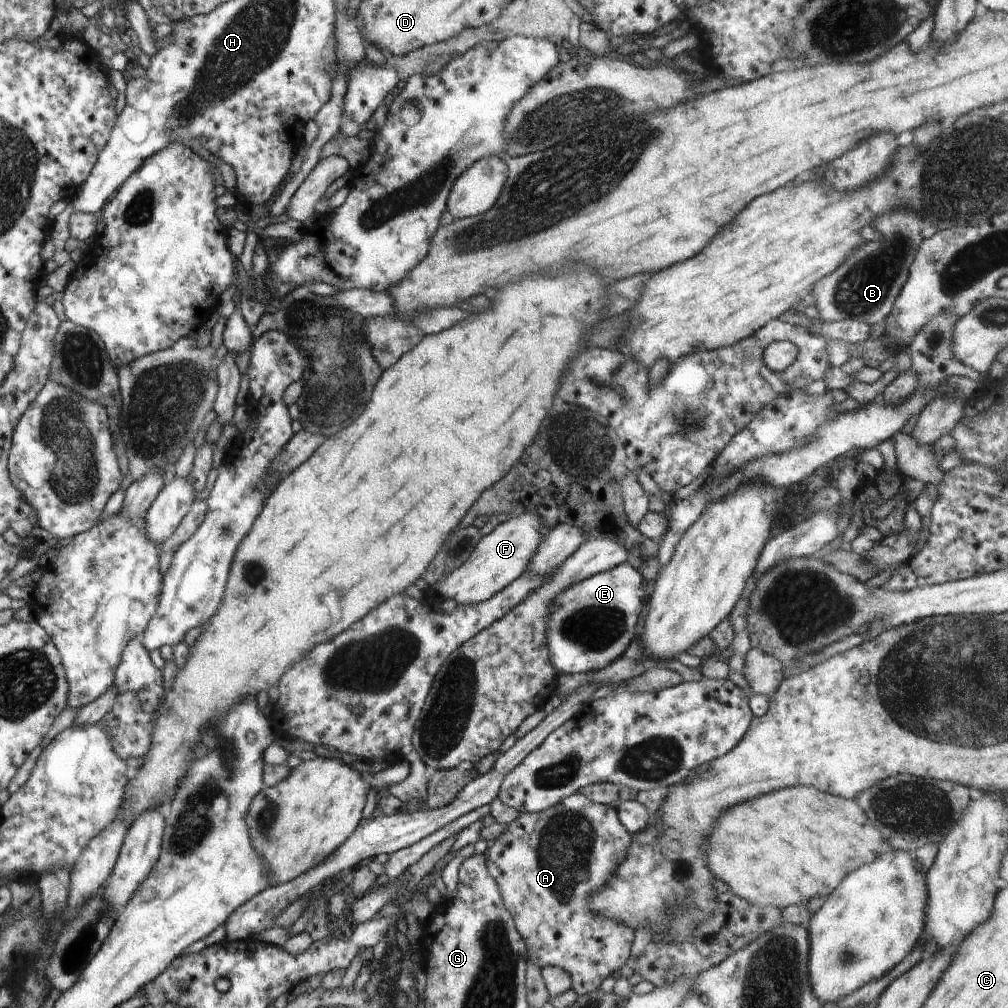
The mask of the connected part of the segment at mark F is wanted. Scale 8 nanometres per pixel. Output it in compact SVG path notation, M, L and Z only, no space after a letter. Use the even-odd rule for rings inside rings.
M522 513L504 523L495 523L494 530L481 538L470 557L459 568L450 572L444 581L434 585L434 588L444 599L448 598L462 605L485 602L528 569L538 546L541 546L542 538L547 535L548 527L540 524L536 514Z

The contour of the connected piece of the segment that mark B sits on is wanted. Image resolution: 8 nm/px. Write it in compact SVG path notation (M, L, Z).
M899 209L892 212L892 215L875 219L870 226L882 234L880 239L876 242L864 241L837 270L832 272L832 275L822 278L811 292L816 298L816 307L820 311L820 318L823 318L826 323L848 319L874 327L874 324L882 322L890 315L894 302L906 283L909 267L914 261L918 246L923 242L921 232L924 229L924 224L911 211Z

